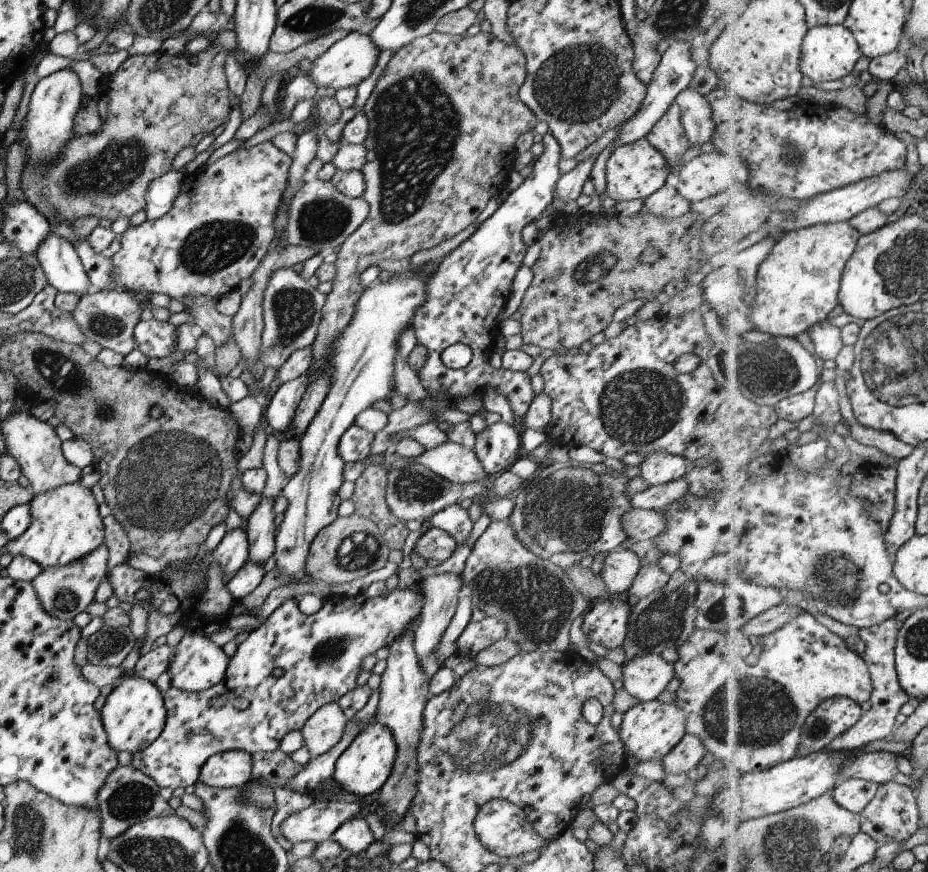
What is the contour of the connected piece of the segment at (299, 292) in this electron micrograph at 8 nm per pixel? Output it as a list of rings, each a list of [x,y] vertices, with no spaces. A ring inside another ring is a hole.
[[[292,269],[273,272],[262,294],[263,326],[258,346],[258,361],[263,368],[271,366],[277,371],[293,352],[309,347],[314,341],[316,328],[321,320],[325,295],[312,288]]]

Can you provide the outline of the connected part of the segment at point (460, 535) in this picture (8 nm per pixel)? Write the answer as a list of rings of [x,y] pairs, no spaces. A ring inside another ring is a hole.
[[[458,505],[445,507],[429,518],[431,526],[443,530],[456,542],[461,542],[470,532],[472,524],[467,511]]]

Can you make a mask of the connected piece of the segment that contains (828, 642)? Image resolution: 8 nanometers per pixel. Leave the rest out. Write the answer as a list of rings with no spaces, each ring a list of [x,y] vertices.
[[[807,612],[768,634],[749,650],[744,642],[726,637],[722,631],[693,628],[686,641],[679,644],[676,659],[671,663],[673,676],[679,680],[672,703],[682,710],[686,732],[702,742],[709,762],[723,765],[731,774],[775,768],[797,756],[807,717],[824,700],[849,697],[861,703],[874,694],[874,680],[867,661],[849,650],[843,640]]]

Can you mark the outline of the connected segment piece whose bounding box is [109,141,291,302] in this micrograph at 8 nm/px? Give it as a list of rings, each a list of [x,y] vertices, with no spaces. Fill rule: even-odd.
[[[263,141],[247,150],[235,149],[216,162],[213,162],[213,164],[204,170],[195,170],[193,173],[184,176],[180,184],[179,192],[171,208],[167,211],[167,214],[164,214],[161,218],[154,221],[145,220],[135,227],[127,227],[122,233],[122,237],[120,238],[121,248],[109,258],[110,278],[116,285],[126,291],[139,294],[157,292],[168,295],[170,299],[176,298],[181,302],[185,297],[196,297],[199,295],[217,300],[222,294],[232,291],[240,280],[250,278],[251,273],[258,267],[259,261],[265,254],[268,244],[271,242],[271,238],[273,238],[274,226],[272,225],[272,220],[276,211],[276,204],[282,200],[290,164],[291,156],[279,151],[271,141]]]

